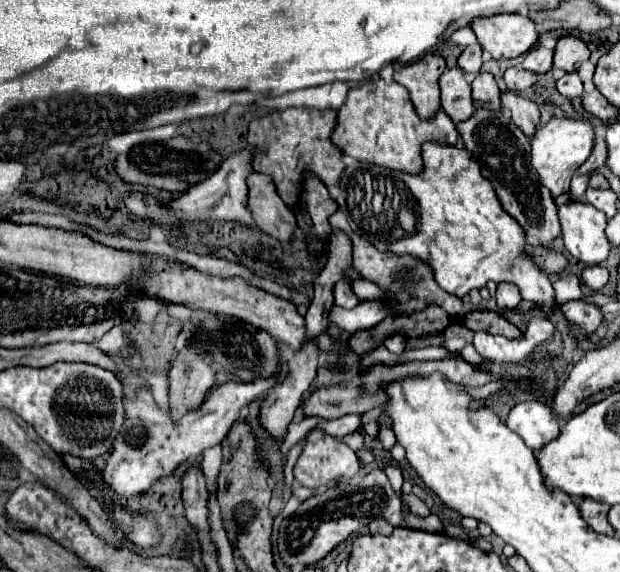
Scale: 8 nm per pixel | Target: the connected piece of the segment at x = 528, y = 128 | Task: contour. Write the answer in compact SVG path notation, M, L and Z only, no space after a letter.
M504 90L500 94L500 100L502 100L502 106L510 108L512 112L512 122L526 134L526 136L532 136L534 134L534 128L538 124L538 118L540 118L540 112L538 112L538 106L530 100L526 100L524 96L512 92L512 90Z

